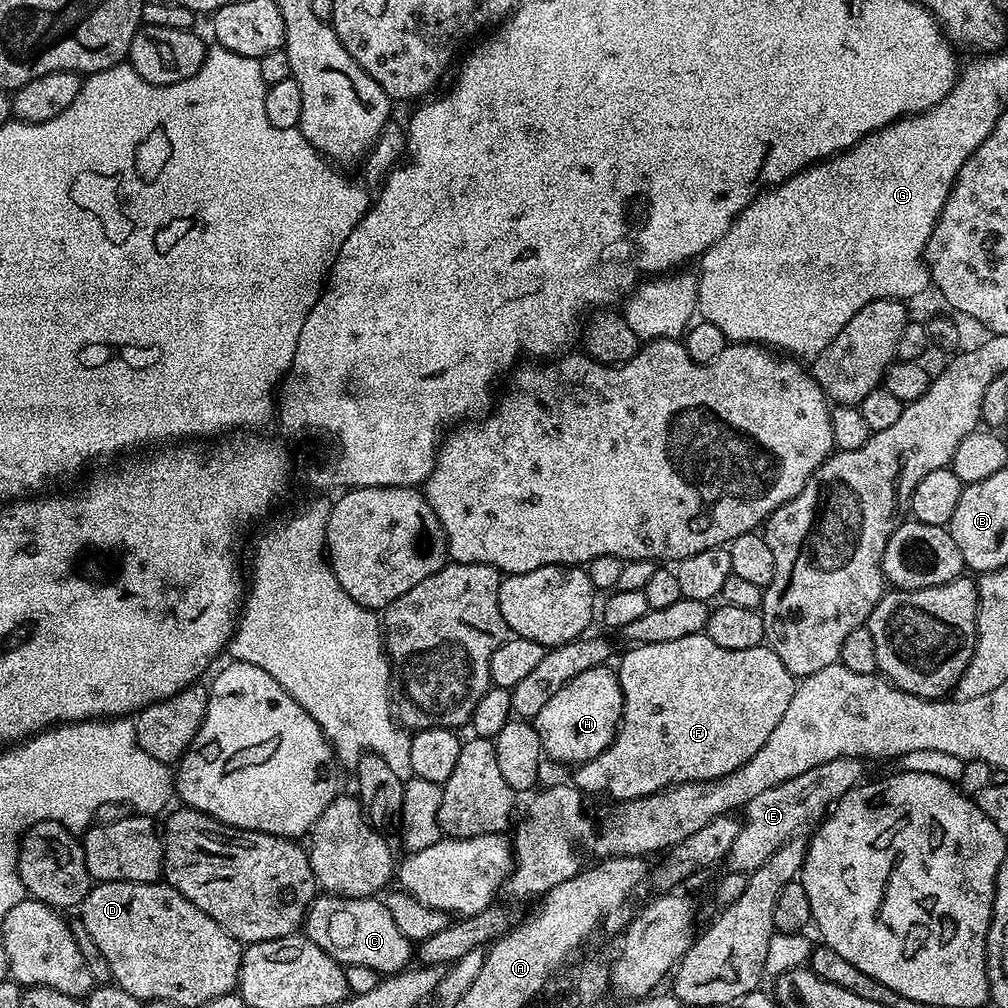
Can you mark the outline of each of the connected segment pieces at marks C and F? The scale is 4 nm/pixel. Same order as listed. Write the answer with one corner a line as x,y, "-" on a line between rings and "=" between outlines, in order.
317,895
308,905
306,935
341,966
370,966
375,972
391,974
407,969
414,960
413,941
398,930
390,910
386,910
380,898
=
707,634
674,638
674,642
638,644
627,650
629,652
621,658
620,668
618,667
620,689
624,695
624,713
616,736
612,739
612,744
606,750
602,750
602,754
579,765
573,771
576,773
570,777
571,783
579,788
581,793
601,792
604,796
613,796
611,799
616,802
649,796
673,784
693,784
695,780
721,780
726,774
738,770
743,764
750,762
750,758
754,758
754,754
758,754
762,746
766,746
766,738
770,738
774,726
778,726
782,714
786,714
786,706
790,706
790,698
794,698
794,690
798,683
797,677
792,676
790,670
786,670
786,666
782,666
778,654
774,654
771,648
761,646
750,650
722,650
722,646
714,646
714,642
710,642

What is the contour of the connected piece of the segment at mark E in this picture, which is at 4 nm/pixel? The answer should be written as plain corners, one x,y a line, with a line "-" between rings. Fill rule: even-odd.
854,756
834,758
814,770
806,770
806,774
798,774
798,778
790,778
778,786
770,786
762,790
743,809
742,823
738,836
726,857
726,868
730,872
753,872
785,844
791,836
801,831
803,824
815,825
824,819
826,813
836,801
841,800
848,791
861,783
865,761

